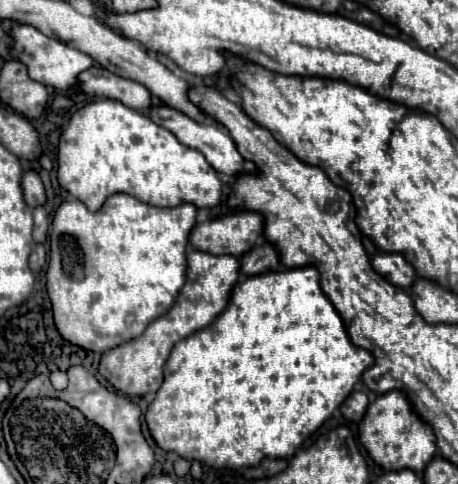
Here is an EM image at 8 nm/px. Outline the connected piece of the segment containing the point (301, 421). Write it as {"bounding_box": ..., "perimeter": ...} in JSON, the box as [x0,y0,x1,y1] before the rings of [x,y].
{"bounding_box":[144,267,374,468],"perimeter":[[[300,267],[300,269],[286,269],[278,273],[264,273],[262,277],[246,277],[232,289],[232,295],[228,299],[226,309],[204,329],[184,337],[174,345],[174,351],[170,353],[166,365],[164,365],[164,381],[156,393],[156,399],[148,405],[148,411],[144,415],[148,431],[156,445],[164,451],[174,451],[184,459],[196,459],[204,465],[214,468],[252,467],[258,465],[264,457],[280,457],[290,459],[294,453],[294,447],[302,443],[304,437],[316,432],[321,425],[334,413],[334,409],[350,395],[354,383],[360,379],[362,371],[374,363],[374,357],[348,339],[342,319],[328,301],[328,297],[320,289],[320,275],[314,267]]]}

